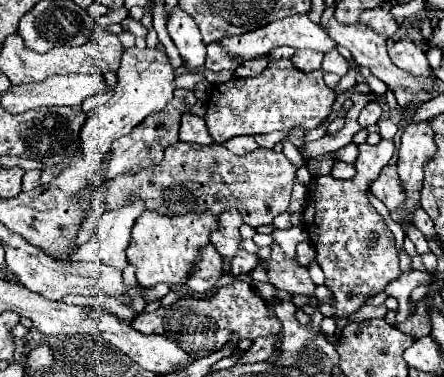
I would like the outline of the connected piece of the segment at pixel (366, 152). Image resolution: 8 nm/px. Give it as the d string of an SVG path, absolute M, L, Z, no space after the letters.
M381 140L377 146L363 142L359 144L355 178L337 180L327 174L315 176L307 184L309 200L303 212L303 222L305 230L309 232L309 240L317 250L317 262L325 272L325 286L335 296L335 304L321 304L321 312L325 316L341 316L339 330L347 326L345 316L357 312L367 296L381 292L401 274L395 238L365 194L367 186L379 176L383 166L389 164L393 150L395 148L391 140Z

